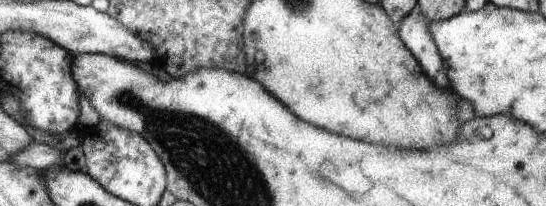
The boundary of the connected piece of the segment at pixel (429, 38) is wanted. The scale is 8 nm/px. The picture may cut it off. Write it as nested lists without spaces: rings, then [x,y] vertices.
[[[407,16],[399,23],[398,30],[402,30],[402,42],[414,50],[414,58],[422,62],[422,70],[438,82],[438,86],[448,88],[448,68],[441,58],[437,44],[434,43],[432,32],[429,31],[430,22],[417,20],[414,16]]]

